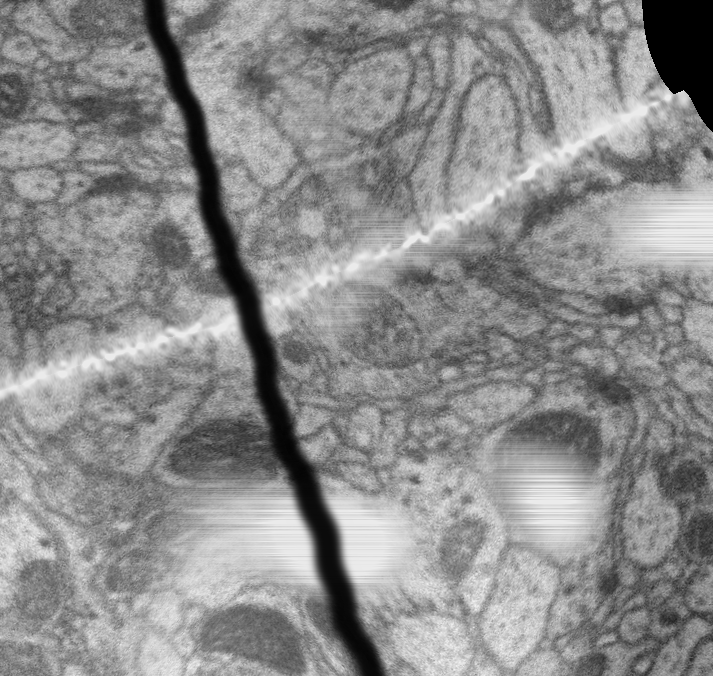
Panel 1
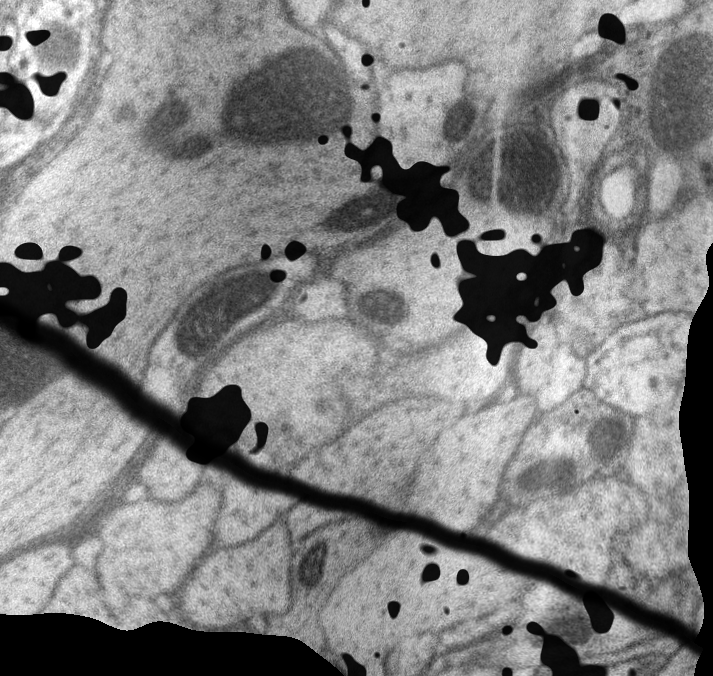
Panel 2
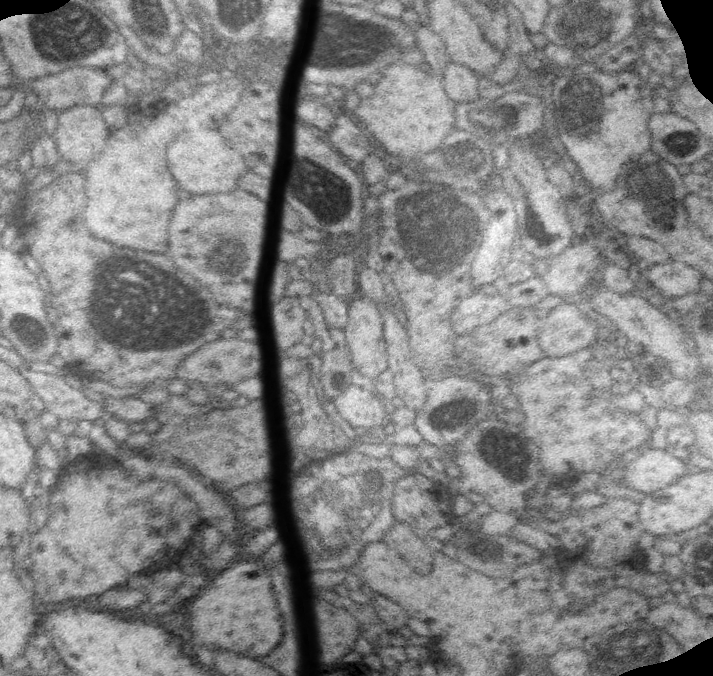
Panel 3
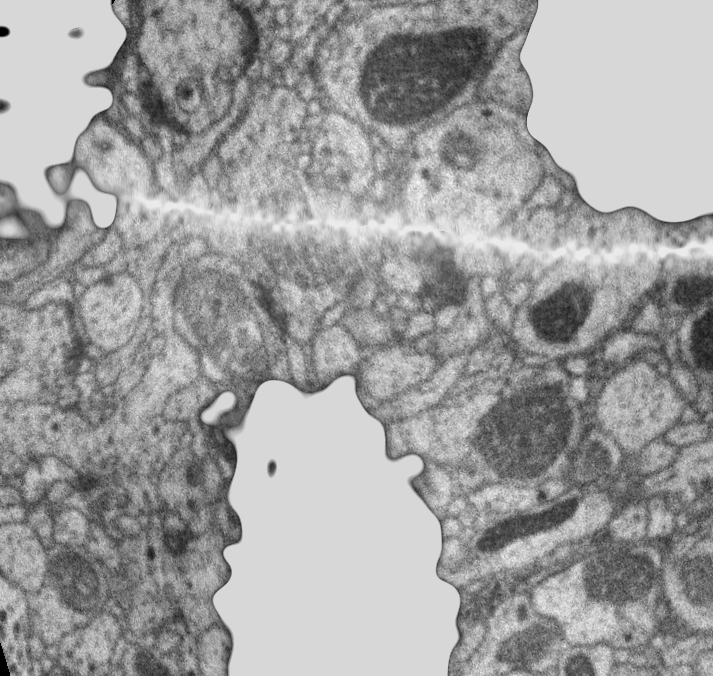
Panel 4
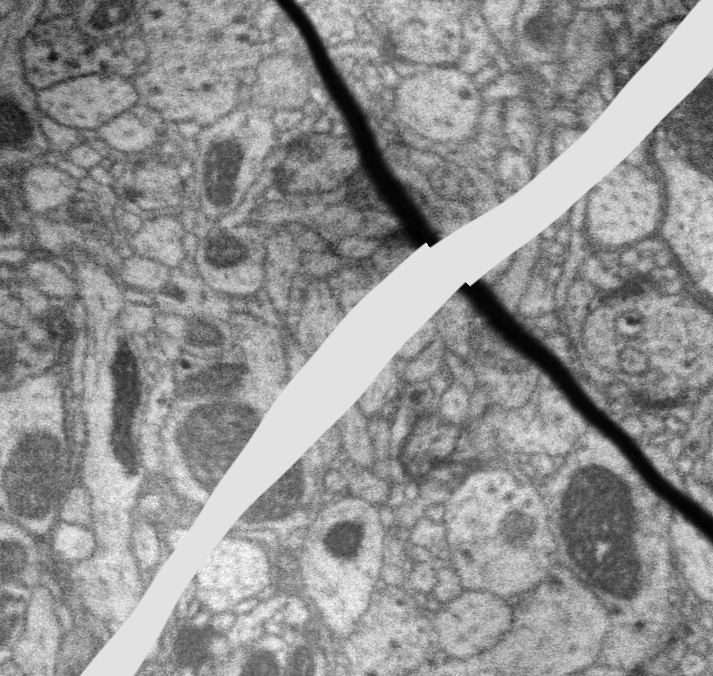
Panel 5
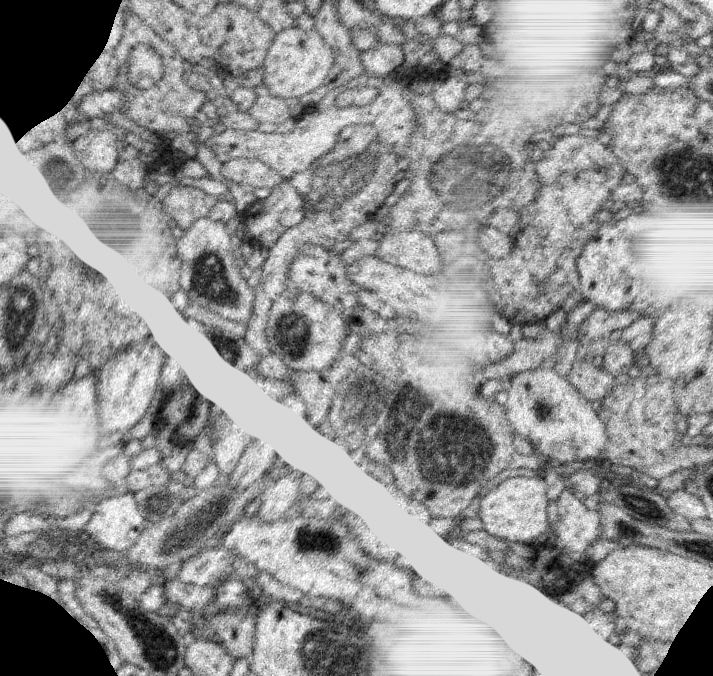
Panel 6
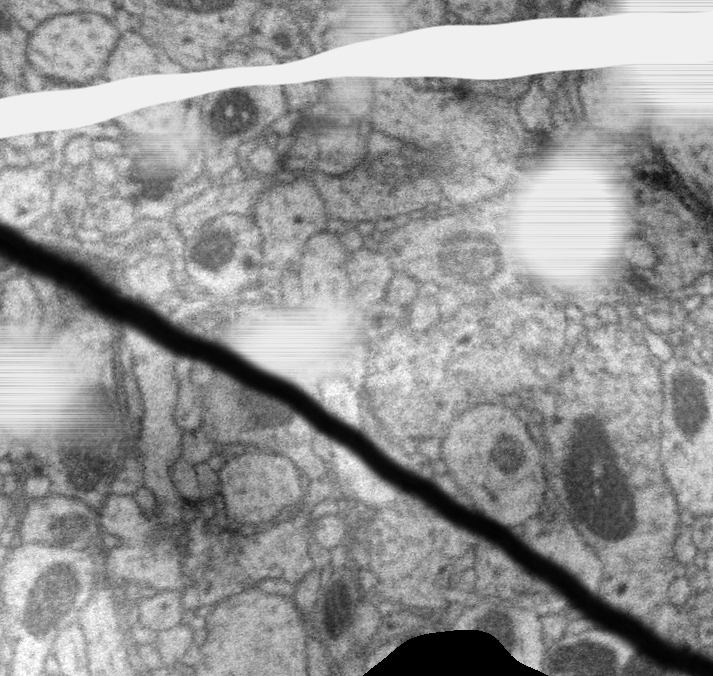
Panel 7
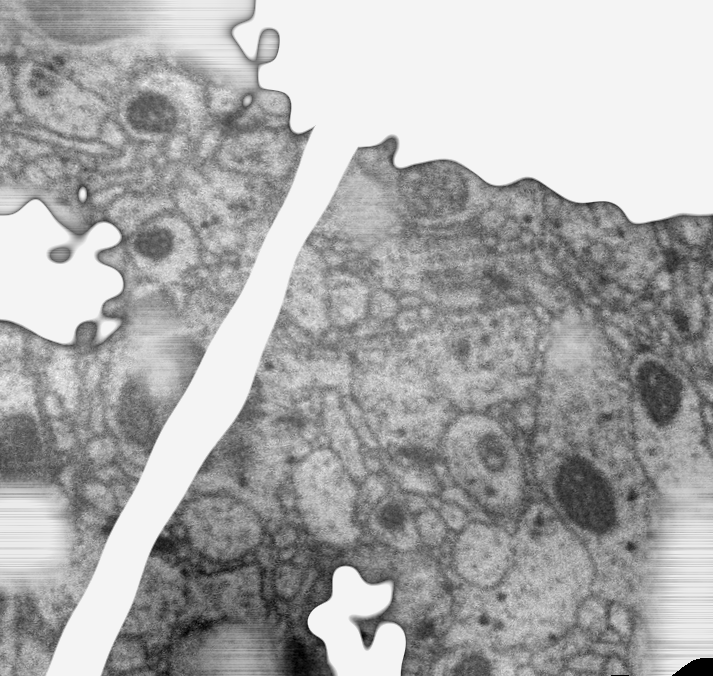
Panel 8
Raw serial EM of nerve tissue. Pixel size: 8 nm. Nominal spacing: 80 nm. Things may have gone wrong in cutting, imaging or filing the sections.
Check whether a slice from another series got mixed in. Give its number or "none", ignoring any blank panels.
2

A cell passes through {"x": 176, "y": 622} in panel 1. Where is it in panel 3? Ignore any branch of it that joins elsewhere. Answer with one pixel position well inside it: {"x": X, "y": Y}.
{"x": 461, "y": 86}

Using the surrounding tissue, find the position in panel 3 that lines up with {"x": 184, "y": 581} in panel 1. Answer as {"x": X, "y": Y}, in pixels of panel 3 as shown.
{"x": 441, "y": 96}

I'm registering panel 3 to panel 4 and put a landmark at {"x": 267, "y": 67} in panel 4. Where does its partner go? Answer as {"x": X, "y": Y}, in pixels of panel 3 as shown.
{"x": 129, "y": 440}

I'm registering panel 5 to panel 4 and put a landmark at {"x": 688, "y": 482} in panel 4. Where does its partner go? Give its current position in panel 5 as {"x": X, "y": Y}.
{"x": 103, "y": 580}

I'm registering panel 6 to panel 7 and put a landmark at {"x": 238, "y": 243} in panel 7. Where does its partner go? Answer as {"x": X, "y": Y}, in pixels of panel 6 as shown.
{"x": 301, "y": 317}

